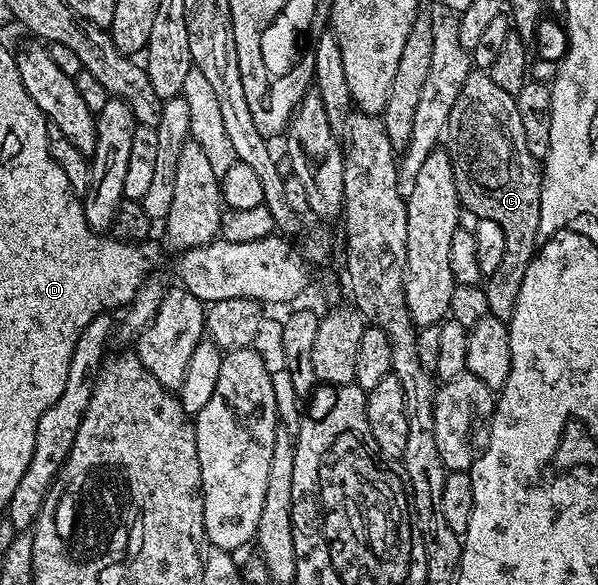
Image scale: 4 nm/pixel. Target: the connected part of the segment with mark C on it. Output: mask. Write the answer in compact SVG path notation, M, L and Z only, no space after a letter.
M471 70L469 77L464 81L464 89L460 89L460 97L456 97L456 105L452 105L452 113L448 113L448 125L444 132L444 150L450 155L452 161L452 173L456 177L456 191L458 200L461 201L463 208L467 212L475 211L478 219L487 219L488 221L496 221L496 225L500 225L500 229L504 229L504 257L500 261L500 266L496 268L496 273L485 276L484 288L487 295L487 309L489 314L496 318L509 321L512 313L516 309L516 297L520 297L520 285L524 282L524 273L528 273L528 265L532 261L536 248L539 246L538 230L540 229L540 193L542 192L542 171L540 170L539 160L532 157L532 153L528 153L528 145L524 141L524 124L520 121L520 112L516 109L516 101L514 96L504 93L504 89L500 89L500 85L496 85L496 81L492 81L492 77L485 70Z

